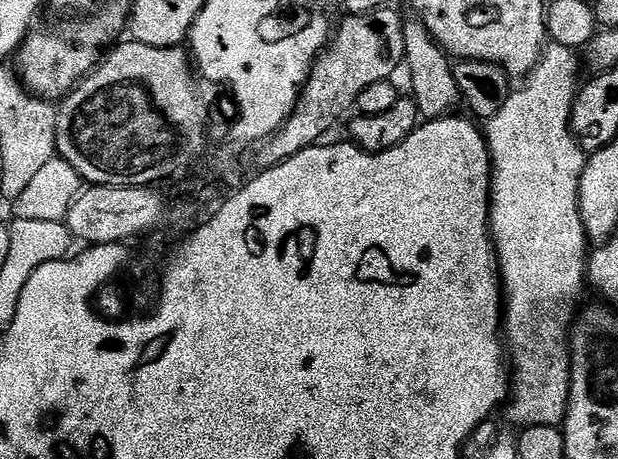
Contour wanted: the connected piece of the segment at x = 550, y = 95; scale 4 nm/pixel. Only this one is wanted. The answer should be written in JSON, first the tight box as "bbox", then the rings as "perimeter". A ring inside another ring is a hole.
{"bbox":[485,42,589,429],"perimeter":[[[548,42],[543,48],[543,56],[539,58],[538,65],[520,82],[523,83],[520,87],[518,84],[512,90],[505,105],[501,105],[501,109],[497,109],[497,113],[492,119],[486,120],[485,123],[487,148],[491,154],[491,241],[495,245],[497,271],[501,276],[501,286],[505,296],[505,339],[509,344],[509,363],[513,368],[513,394],[506,407],[508,406],[508,417],[516,423],[516,428],[519,429],[524,427],[559,427],[567,415],[567,402],[571,396],[571,356],[568,344],[565,342],[565,329],[572,326],[573,312],[576,310],[575,302],[578,301],[583,287],[585,291],[587,260],[589,258],[589,240],[583,228],[581,209],[579,208],[579,186],[589,155],[579,144],[575,134],[571,132],[570,124],[571,110],[577,98],[575,78],[579,75],[579,63],[581,67],[580,56],[578,59],[575,55],[578,54],[570,47]]]}

